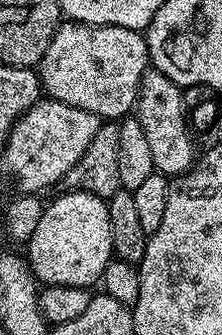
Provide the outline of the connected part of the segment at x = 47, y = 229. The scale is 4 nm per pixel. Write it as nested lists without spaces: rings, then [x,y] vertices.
[[[63,190],[51,205],[44,207],[32,238],[25,245],[25,259],[36,281],[44,285],[98,285],[105,266],[113,259],[106,199],[88,192]]]

